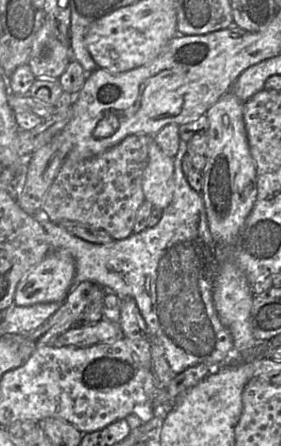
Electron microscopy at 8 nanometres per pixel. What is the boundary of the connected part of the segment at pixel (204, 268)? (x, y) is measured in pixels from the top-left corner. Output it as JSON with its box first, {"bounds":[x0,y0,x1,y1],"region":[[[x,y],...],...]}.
{"bounds":[32,139,235,375],"region":[[[181,139],[174,157],[172,201],[163,210],[158,224],[139,233],[132,233],[125,239],[113,240],[107,244],[91,243],[72,234],[61,224],[51,222],[41,209],[32,215],[43,226],[51,250],[66,249],[74,257],[76,273],[72,289],[81,282],[90,281],[103,288],[113,289],[120,299],[135,300],[145,320],[149,336],[161,343],[175,375],[201,363],[209,367],[223,366],[235,352],[232,335],[222,324],[213,302],[213,281],[218,273],[215,245],[209,230],[203,197],[189,185],[182,169],[182,159],[186,153],[187,142]]]}

